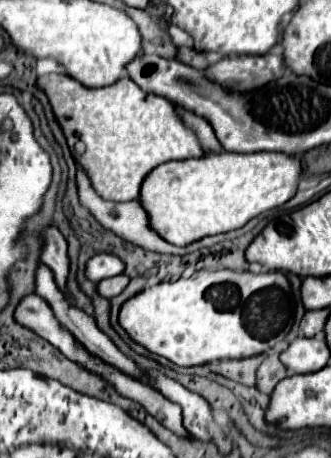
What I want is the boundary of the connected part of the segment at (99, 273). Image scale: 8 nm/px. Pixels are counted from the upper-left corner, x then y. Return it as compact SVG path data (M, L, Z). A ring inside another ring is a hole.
M101 253L101 255L95 255L87 261L85 265L85 277L93 283L99 283L101 279L107 279L107 277L113 277L113 275L121 275L125 269L123 261L115 255L109 255L109 253Z

